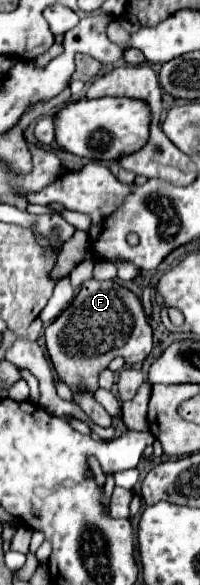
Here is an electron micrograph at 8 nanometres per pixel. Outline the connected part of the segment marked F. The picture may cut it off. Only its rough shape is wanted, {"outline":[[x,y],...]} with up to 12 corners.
{"outline":[[84,282],[46,326],[70,390],[96,392],[116,356],[144,362],[152,328],[116,282]]}

